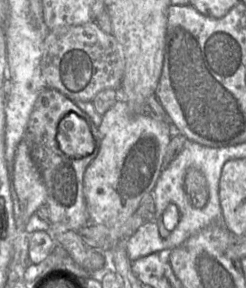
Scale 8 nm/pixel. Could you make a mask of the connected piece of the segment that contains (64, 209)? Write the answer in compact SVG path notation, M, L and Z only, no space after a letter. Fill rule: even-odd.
M47 88L43 90L33 107L27 129L24 135L30 156L37 166L47 189L46 205L49 211L49 222L63 224L74 231L89 223L86 201L84 197L84 173L89 164L98 153L100 136L98 128L90 117L83 112L73 101L56 89ZM69 113L75 113L82 117L91 131L94 150L87 156L79 159L67 157L59 148L56 134L59 121Z

